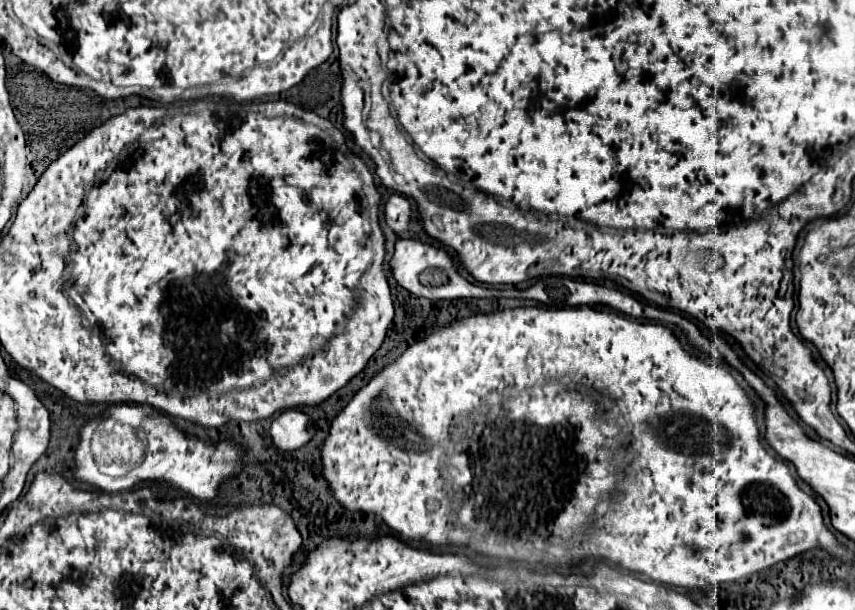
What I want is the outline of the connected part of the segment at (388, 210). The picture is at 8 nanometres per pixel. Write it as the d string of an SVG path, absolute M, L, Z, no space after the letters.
M394 193L394 195L386 197L386 201L384 201L384 215L386 215L386 223L392 231L404 233L404 231L408 231L408 227L412 223L414 211L406 197Z

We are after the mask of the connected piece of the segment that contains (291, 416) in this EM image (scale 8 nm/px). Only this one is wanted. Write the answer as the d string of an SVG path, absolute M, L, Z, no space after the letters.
M296 409L280 413L270 425L270 437L280 451L294 451L312 439L308 417Z

